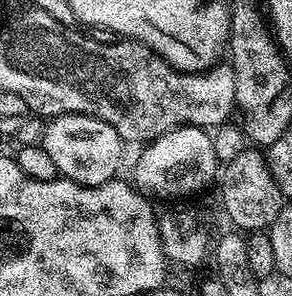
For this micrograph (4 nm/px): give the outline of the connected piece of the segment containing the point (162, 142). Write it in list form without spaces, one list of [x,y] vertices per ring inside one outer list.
[[[187,126],[174,128],[150,141],[141,149],[142,157],[134,168],[133,187],[147,198],[163,196],[166,200],[174,200],[177,196],[194,196],[204,191],[216,180],[216,161],[210,138],[209,131]]]

